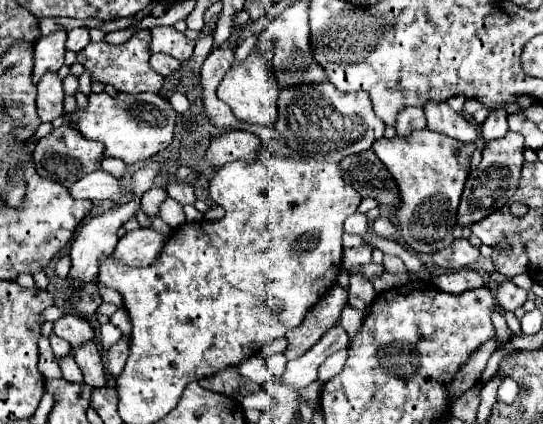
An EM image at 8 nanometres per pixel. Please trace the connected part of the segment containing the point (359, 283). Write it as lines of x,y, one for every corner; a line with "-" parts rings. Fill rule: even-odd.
352,271
350,273
350,287
348,287
348,303
356,309
366,309
374,301
376,291
374,285
362,275

